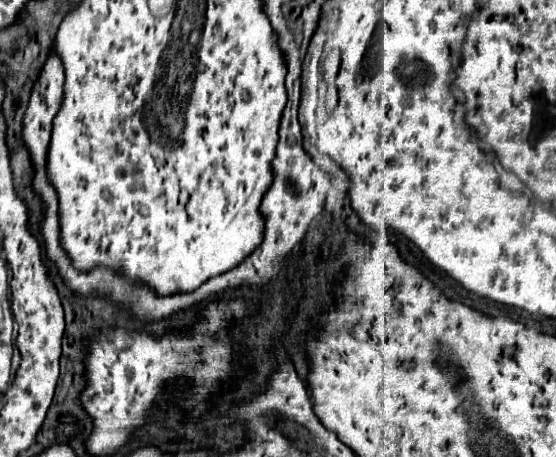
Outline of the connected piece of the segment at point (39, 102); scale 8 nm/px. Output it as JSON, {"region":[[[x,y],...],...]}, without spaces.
{"region":[[[52,54],[46,64],[44,64],[44,70],[42,70],[42,76],[40,80],[36,82],[34,86],[34,94],[30,98],[30,104],[28,104],[28,110],[24,114],[24,142],[30,150],[30,156],[32,156],[32,162],[36,166],[36,172],[40,168],[46,168],[46,156],[48,156],[48,146],[50,146],[50,132],[52,132],[52,120],[54,116],[58,114],[58,108],[62,108],[62,100],[64,100],[64,64],[60,60],[60,56]]]}

